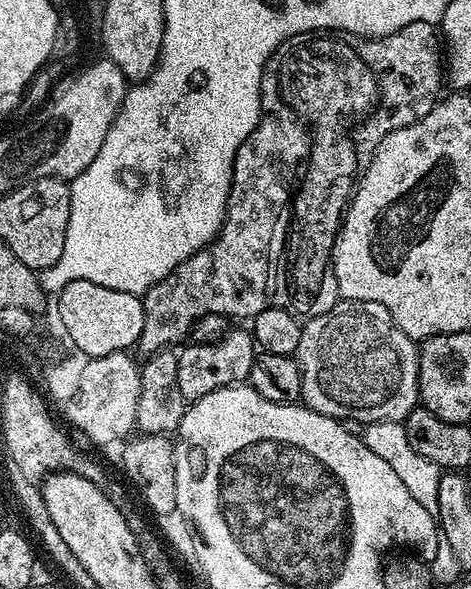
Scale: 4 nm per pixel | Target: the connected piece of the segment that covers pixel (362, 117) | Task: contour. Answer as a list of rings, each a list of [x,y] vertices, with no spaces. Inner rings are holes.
[[[414,21],[394,33],[377,39],[370,39],[367,35],[347,33],[332,33],[327,38],[328,40],[321,47],[312,47],[309,51],[304,47],[298,48],[296,55],[277,53],[265,65],[264,76],[260,82],[260,93],[261,96],[267,97],[266,106],[260,116],[260,124],[252,130],[250,137],[241,145],[236,154],[232,170],[232,188],[228,194],[228,213],[224,224],[220,227],[219,235],[208,244],[205,250],[195,251],[189,259],[179,263],[172,274],[158,281],[142,296],[144,320],[138,347],[139,350],[144,350],[145,356],[152,355],[161,349],[175,348],[177,346],[175,343],[183,344],[192,334],[194,321],[198,321],[198,317],[206,317],[206,313],[218,313],[229,317],[237,315],[238,318],[247,320],[271,307],[286,309],[293,313],[306,310],[315,301],[316,294],[324,283],[324,275],[326,279],[326,274],[329,272],[332,251],[336,247],[336,236],[340,234],[340,225],[344,222],[348,204],[358,183],[358,168],[361,163],[360,155],[356,152],[356,139],[352,136],[352,127],[366,122],[367,119],[372,119],[373,140],[378,141],[394,129],[416,123],[422,117],[426,117],[426,113],[430,113],[430,109],[436,106],[438,96],[441,94],[439,93],[440,79],[442,83],[442,39],[433,24],[426,21]]]

